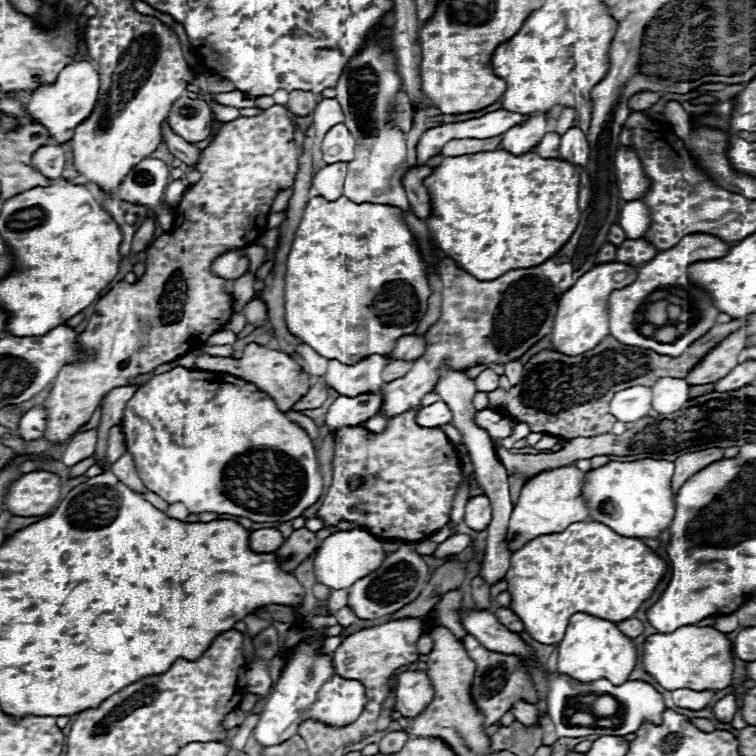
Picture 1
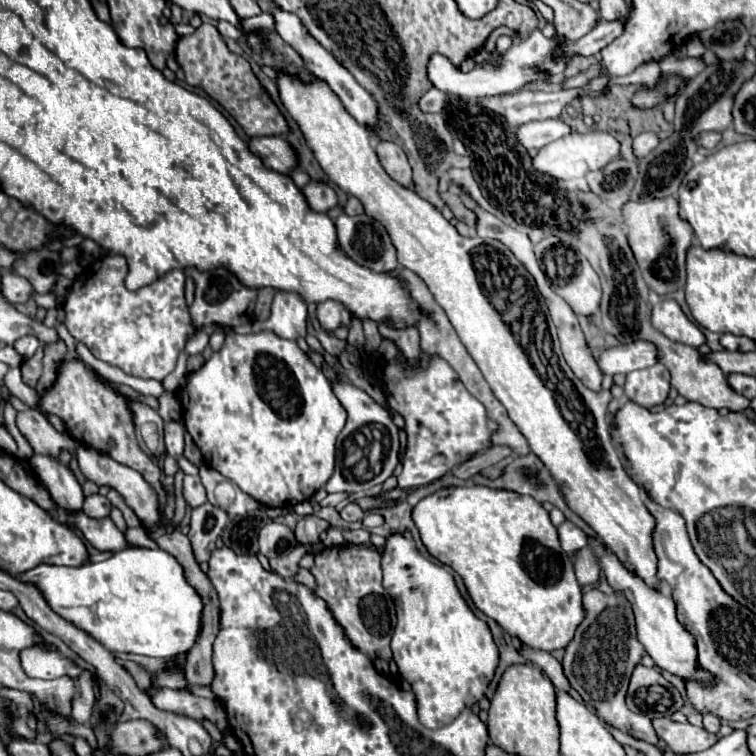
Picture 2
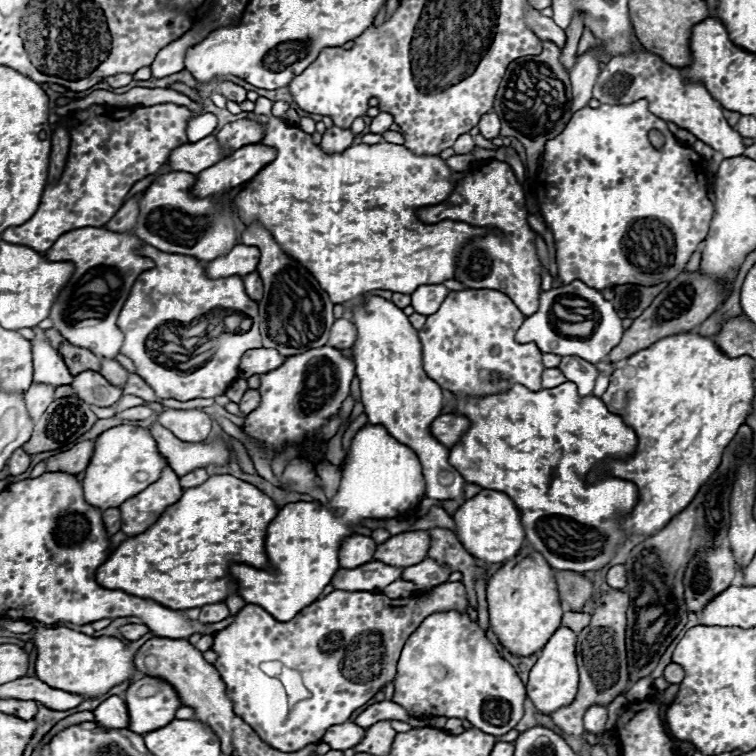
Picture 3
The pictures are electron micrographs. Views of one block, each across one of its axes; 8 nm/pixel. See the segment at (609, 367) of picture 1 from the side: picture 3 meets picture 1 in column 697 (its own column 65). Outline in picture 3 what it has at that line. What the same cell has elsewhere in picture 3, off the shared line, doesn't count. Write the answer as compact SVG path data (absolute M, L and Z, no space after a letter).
M54 328L46 330L46 338L50 340L52 348L56 348L62 354L62 358L64 358L64 362L66 362L66 366L68 366L68 370L70 370L72 376L76 376L78 372L84 372L84 370L98 372L100 358L94 356L90 350L84 350L84 348L68 344Z

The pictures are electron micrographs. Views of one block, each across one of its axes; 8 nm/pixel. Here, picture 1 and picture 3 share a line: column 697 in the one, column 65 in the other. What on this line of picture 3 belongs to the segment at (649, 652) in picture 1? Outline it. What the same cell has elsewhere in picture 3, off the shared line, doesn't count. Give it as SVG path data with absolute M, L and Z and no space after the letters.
M66 626L36 628L36 634L34 634L34 646L38 650L36 678L46 682L50 688L66 690L72 694L84 694L88 698L102 696L112 686L116 686L124 680L132 680L132 676L136 674L136 668L132 662L136 650L154 637L157 635L149 631L139 640L124 644L114 636L92 638L92 636L86 636L72 628L66 628Z

